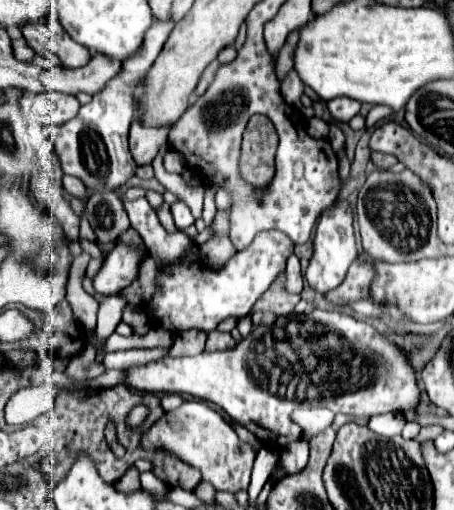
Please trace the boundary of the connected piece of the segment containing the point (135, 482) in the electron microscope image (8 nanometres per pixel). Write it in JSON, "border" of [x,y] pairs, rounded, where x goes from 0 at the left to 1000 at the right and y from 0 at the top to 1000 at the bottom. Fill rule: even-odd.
{"border":[[[286,914],[282,922],[278,922],[278,929],[251,949],[256,953],[256,961],[264,961],[264,965],[291,965],[291,961],[304,961],[308,957],[308,925],[295,918],[295,914]]]}

